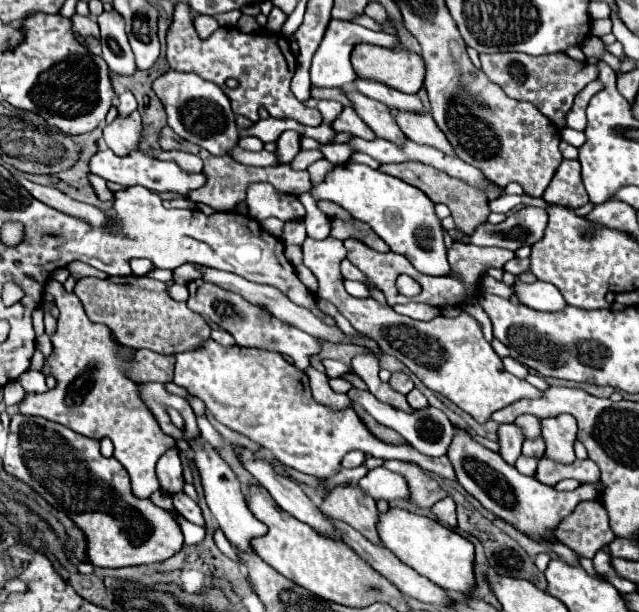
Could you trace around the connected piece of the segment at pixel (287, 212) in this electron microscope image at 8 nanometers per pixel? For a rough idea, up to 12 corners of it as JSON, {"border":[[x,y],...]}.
{"border":[[267,182],[247,188],[255,220],[301,220],[305,208]]}

